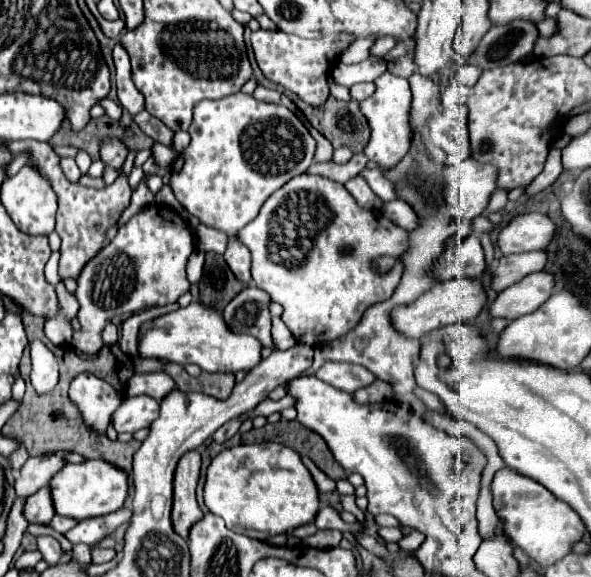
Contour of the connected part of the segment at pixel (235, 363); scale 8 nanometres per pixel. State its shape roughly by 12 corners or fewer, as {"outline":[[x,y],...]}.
{"outline":[[198,301],[142,323],[140,357],[250,371],[262,345]]}

